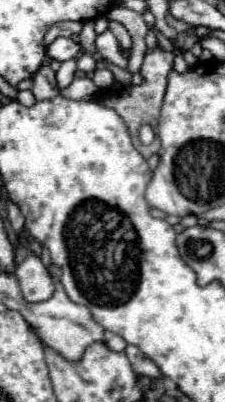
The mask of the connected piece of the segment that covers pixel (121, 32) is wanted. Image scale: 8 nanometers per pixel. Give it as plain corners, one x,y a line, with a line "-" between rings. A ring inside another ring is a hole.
109,21
109,29
111,29
111,33
117,37
119,47
123,47
123,49
129,49
129,47
131,47
131,35
129,35
129,31
127,31
121,23

